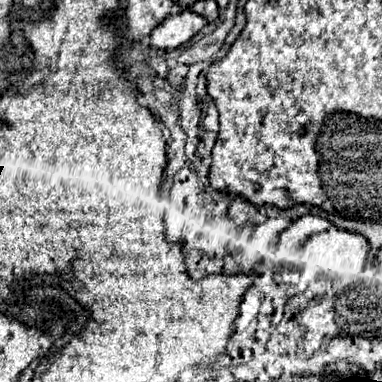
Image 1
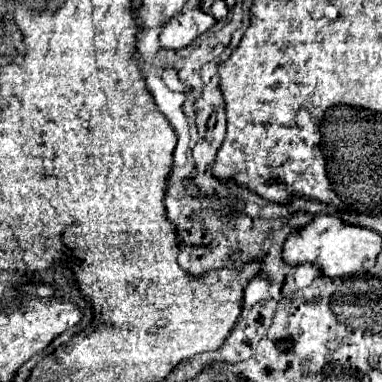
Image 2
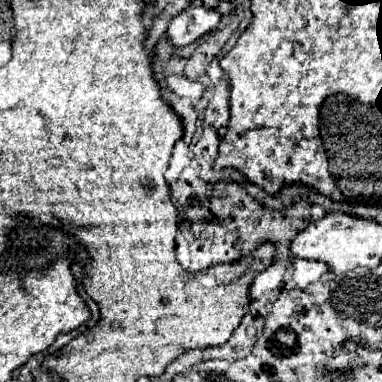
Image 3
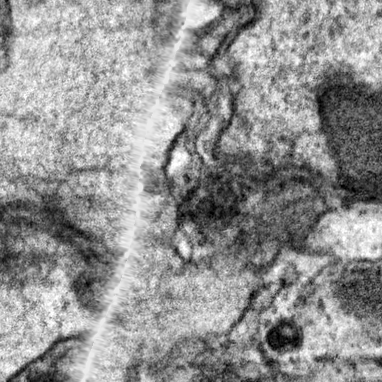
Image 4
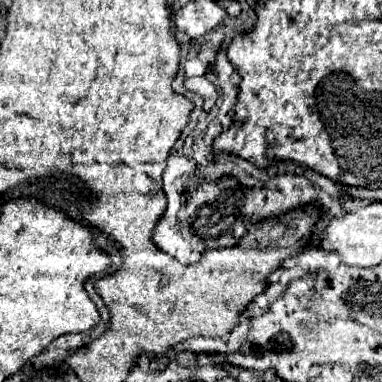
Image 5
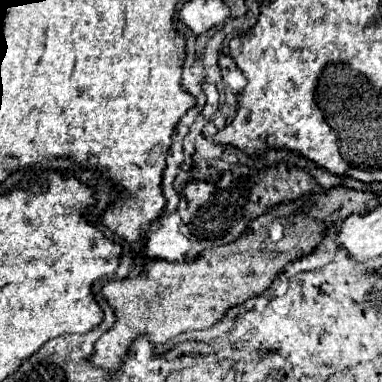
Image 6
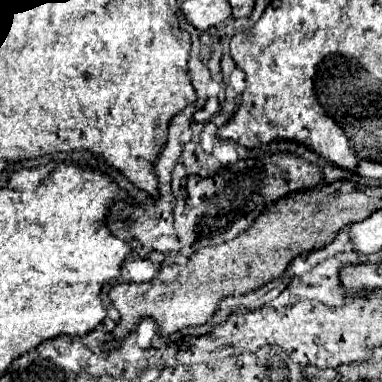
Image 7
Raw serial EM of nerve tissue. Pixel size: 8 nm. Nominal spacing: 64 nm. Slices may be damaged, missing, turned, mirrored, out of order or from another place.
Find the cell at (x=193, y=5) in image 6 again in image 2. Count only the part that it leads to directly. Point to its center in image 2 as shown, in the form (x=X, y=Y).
(x=180, y=32)

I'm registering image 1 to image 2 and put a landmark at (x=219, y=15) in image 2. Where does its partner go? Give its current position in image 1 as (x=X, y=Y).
(x=214, y=14)

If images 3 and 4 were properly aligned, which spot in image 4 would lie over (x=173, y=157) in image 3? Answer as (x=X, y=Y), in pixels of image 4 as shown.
(x=174, y=151)

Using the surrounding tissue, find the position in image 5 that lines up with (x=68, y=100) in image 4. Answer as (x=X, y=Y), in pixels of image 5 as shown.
(x=70, y=94)

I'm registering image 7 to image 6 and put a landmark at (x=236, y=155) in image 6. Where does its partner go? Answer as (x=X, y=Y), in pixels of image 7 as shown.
(x=236, y=155)

